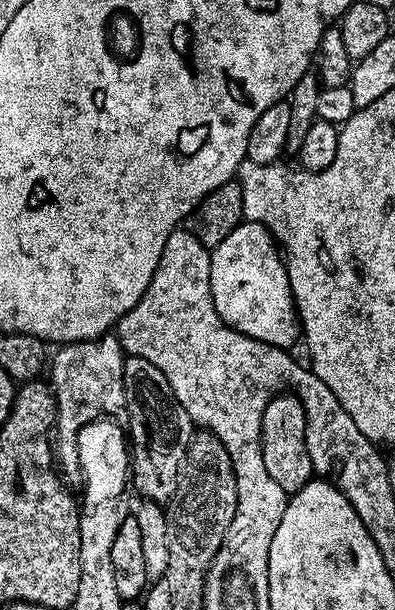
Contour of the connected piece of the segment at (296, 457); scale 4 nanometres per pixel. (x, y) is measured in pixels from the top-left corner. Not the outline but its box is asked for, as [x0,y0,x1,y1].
[261,394,314,494]

